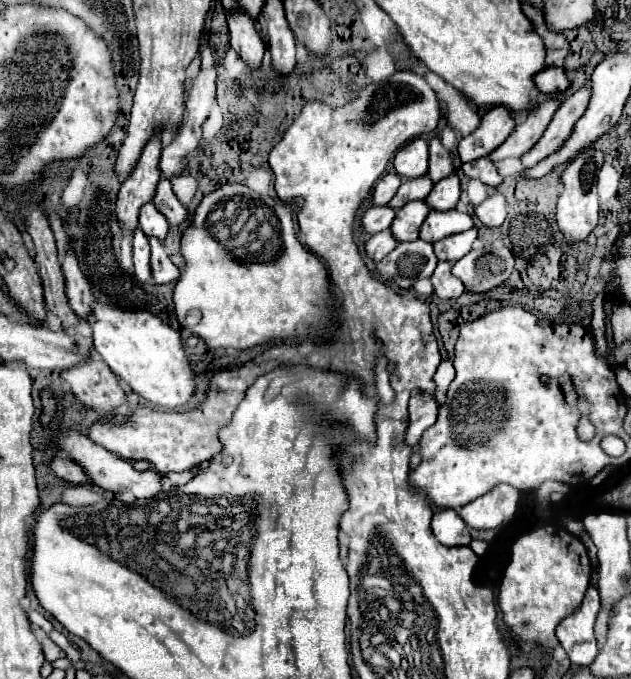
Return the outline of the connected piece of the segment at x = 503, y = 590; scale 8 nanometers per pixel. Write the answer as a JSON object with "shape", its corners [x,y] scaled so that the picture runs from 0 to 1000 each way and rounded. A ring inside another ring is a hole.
{"shape":[[[859,775],[824,789],[811,804],[811,828],[802,834],[789,869],[789,892],[796,898],[799,919],[834,946],[881,954],[884,940],[878,928],[891,910],[919,892],[935,863],[935,845],[938,837],[922,795],[906,789],[897,778]]]}

